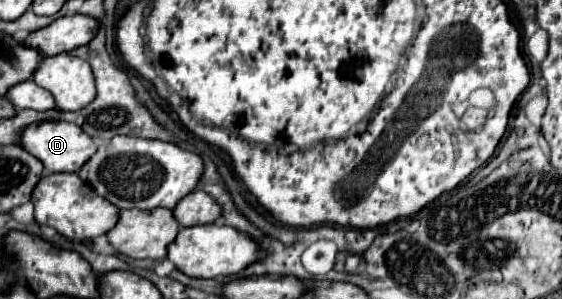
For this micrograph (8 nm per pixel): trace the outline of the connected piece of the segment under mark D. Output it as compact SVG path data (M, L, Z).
M36 122L28 124L20 134L18 134L18 144L30 152L34 158L38 158L44 164L44 174L52 172L78 172L80 166L96 152L94 140L82 132L76 124L70 122Z

